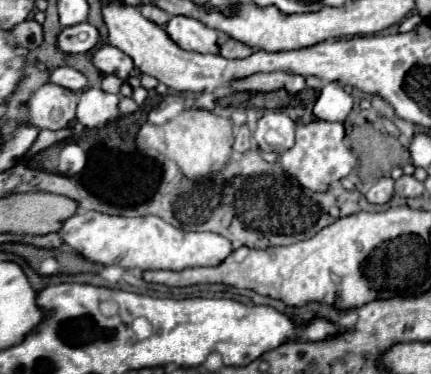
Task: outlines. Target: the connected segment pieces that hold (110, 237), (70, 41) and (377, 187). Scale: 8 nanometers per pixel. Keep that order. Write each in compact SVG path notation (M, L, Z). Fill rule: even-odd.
M98 211L74 213L60 227L60 237L64 247L76 251L80 257L110 265L118 263L124 269L170 269L182 271L184 267L208 267L222 263L230 253L232 245L226 237L216 233L186 233L174 229L160 217L110 217Z
M78 23L62 29L58 35L58 49L64 53L86 53L98 43L98 29L90 23Z
M382 177L380 181L376 181L368 191L366 191L366 199L368 203L374 203L374 205L384 205L390 201L394 193L394 181L390 177Z

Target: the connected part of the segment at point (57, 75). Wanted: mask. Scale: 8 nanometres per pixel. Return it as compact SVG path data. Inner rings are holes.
M58 67L58 69L54 69L52 75L50 75L50 81L60 85L60 87L66 87L66 89L70 89L74 93L82 91L88 85L88 79L80 71L76 71L74 67Z

